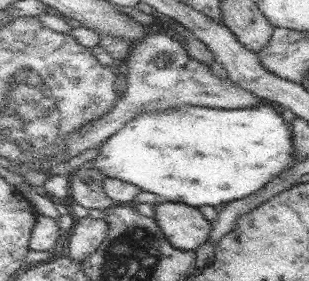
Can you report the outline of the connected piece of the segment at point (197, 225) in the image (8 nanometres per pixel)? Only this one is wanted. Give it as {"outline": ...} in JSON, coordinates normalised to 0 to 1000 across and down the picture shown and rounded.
{"outline":[[[521,712],[505,772],[563,875],[605,893],[641,890],[683,854],[696,808],[647,740],[602,722]]]}

